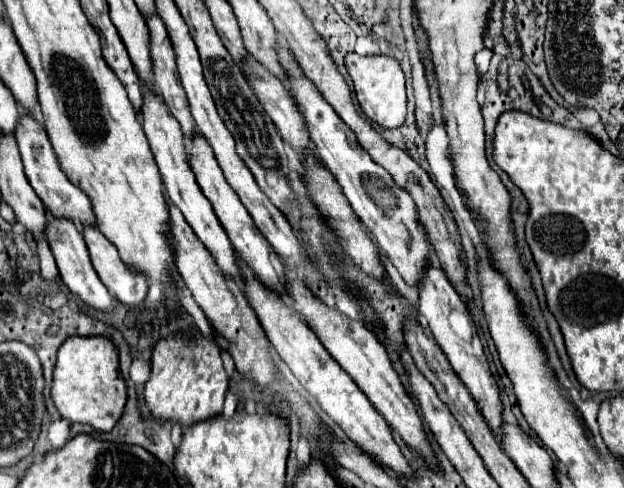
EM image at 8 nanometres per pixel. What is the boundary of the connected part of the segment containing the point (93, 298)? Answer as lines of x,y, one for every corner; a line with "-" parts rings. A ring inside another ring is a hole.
49,220
47,228
45,228
45,236
47,236
47,242
49,242
53,254
55,254
57,268
59,268
59,274
61,274
61,280
65,282
65,286
71,292
79,294
85,304
89,304
97,310
103,310
103,312
113,312
113,296
99,280
99,276
91,264
85,240
83,240
81,232
77,230
77,226
71,224
71,220

